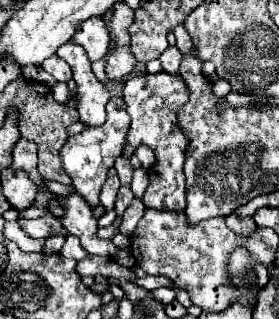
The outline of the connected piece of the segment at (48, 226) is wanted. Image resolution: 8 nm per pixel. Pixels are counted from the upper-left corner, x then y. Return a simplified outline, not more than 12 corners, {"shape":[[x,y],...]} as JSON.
{"shape":[[53,214],[19,224],[31,238],[61,236],[63,226]]}

